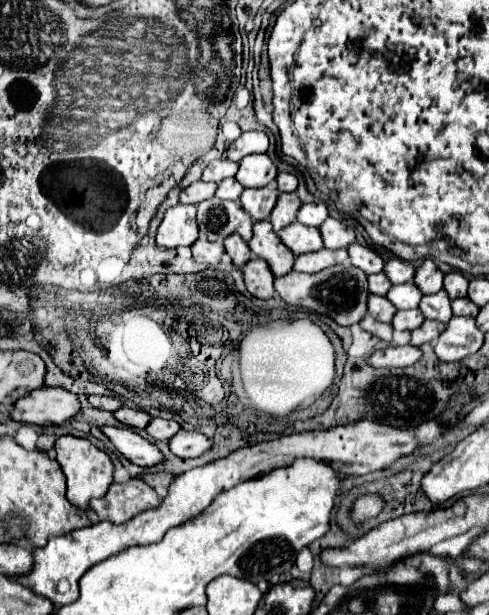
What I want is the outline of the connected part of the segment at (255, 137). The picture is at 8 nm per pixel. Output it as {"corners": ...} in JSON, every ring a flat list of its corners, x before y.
{"corners":[[248,131,242,133,230,147,226,149,226,157,230,161,240,161,246,155,252,153,266,153,268,151,268,135,260,131]]}

